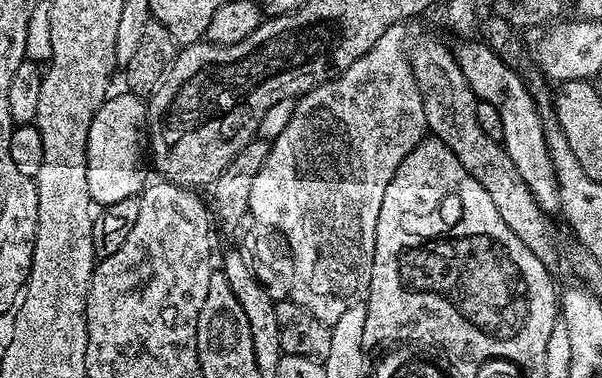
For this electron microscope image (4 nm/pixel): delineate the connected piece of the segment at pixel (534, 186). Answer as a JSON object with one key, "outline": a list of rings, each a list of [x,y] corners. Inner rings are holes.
{"outline":[[[464,40],[464,43],[454,50],[456,63],[462,68],[462,76],[466,76],[470,88],[476,93],[479,101],[489,102],[494,104],[494,108],[498,108],[498,116],[502,116],[502,145],[510,160],[514,162],[518,176],[526,180],[541,210],[555,211],[558,206],[556,177],[550,164],[542,120],[536,111],[536,101],[533,100],[532,93],[524,85],[523,77],[510,69],[485,42],[468,41],[472,40]]]}

